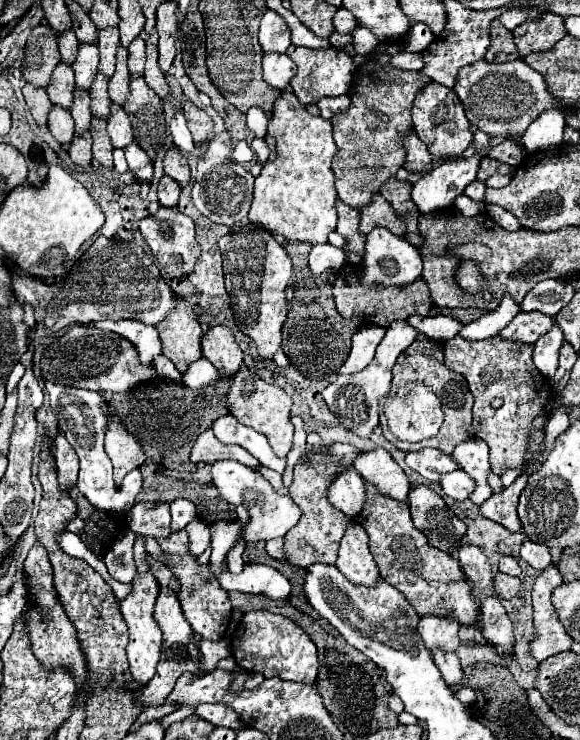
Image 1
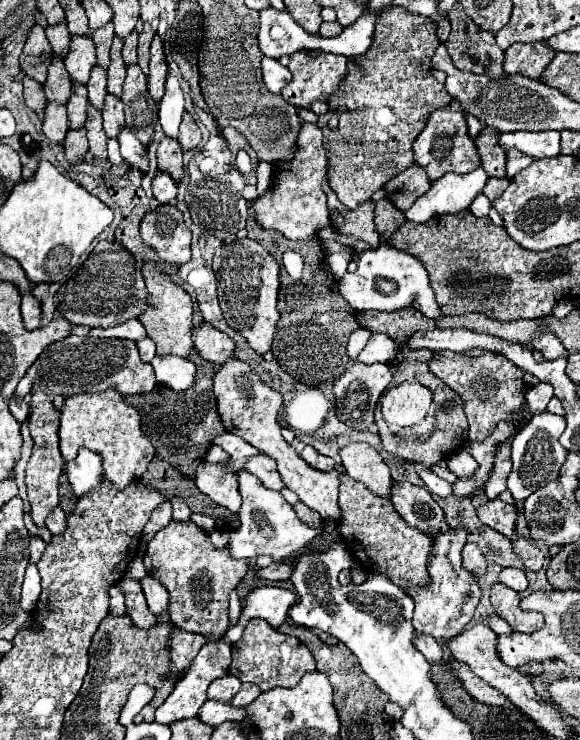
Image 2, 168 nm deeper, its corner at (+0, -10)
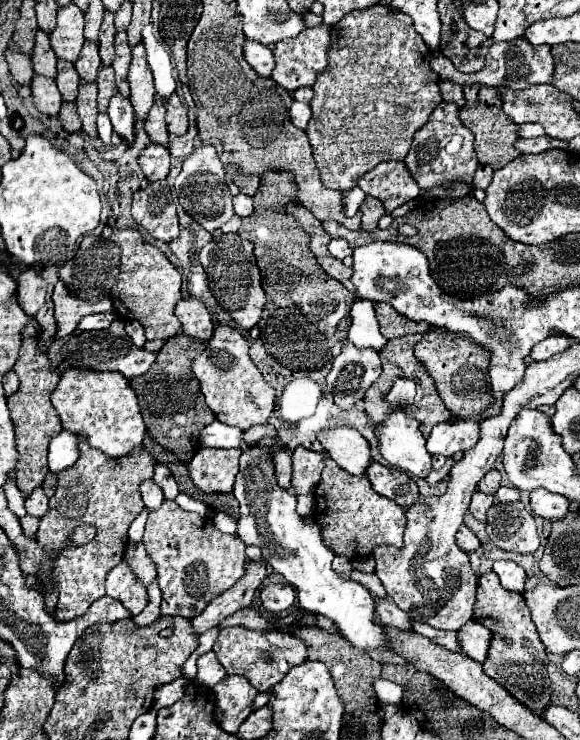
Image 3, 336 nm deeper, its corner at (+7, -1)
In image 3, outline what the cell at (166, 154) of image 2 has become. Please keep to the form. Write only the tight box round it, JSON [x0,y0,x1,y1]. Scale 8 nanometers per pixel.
[145,98,169,146]

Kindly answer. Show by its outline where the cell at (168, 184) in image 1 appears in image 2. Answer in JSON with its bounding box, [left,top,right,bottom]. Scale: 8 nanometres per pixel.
[152,171,176,203]

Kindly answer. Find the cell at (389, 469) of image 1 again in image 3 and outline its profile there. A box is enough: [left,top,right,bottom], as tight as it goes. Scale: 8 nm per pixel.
[317,428,371,476]

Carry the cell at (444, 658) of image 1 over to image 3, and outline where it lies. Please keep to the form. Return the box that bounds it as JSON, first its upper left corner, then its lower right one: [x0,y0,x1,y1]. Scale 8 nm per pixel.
[375,598,411,630]

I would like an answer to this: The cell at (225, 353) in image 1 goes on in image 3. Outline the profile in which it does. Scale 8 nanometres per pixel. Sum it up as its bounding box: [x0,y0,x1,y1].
[175,298,213,342]

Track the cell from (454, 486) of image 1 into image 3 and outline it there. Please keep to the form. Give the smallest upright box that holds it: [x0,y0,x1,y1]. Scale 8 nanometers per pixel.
[375,408,431,478]

